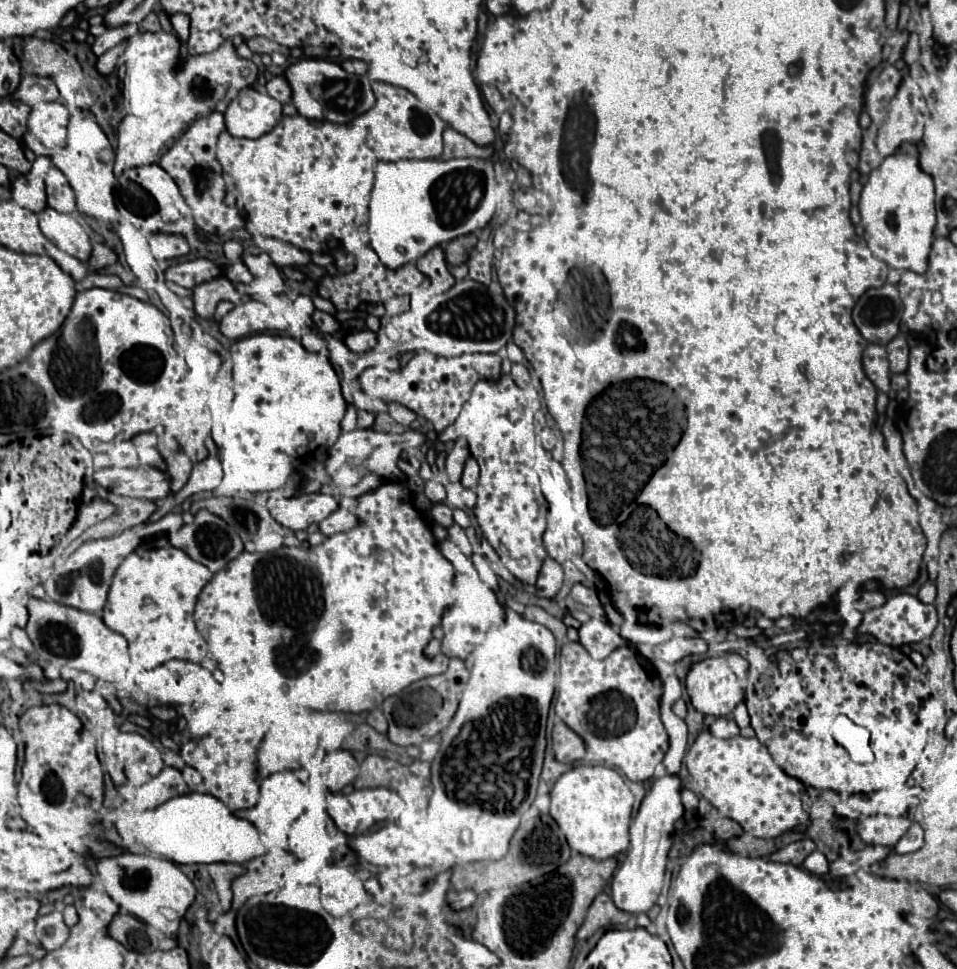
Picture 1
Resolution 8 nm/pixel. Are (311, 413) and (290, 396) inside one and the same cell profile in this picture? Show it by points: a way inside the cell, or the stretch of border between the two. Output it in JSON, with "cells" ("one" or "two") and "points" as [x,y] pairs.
{"cells":"one","points":[[302,403]]}

